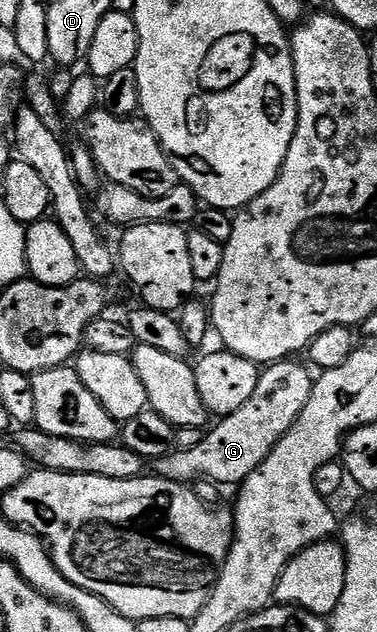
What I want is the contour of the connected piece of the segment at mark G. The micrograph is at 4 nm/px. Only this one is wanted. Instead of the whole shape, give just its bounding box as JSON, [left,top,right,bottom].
[154,359,313,487]

